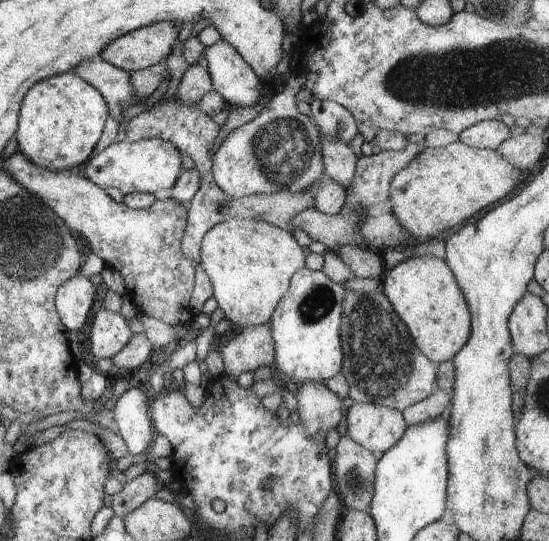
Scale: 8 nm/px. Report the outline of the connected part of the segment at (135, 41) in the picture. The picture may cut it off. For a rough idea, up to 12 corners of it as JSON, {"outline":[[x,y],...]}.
{"outline":[[166,22],[108,43],[100,57],[128,73],[172,54],[180,30]]}

